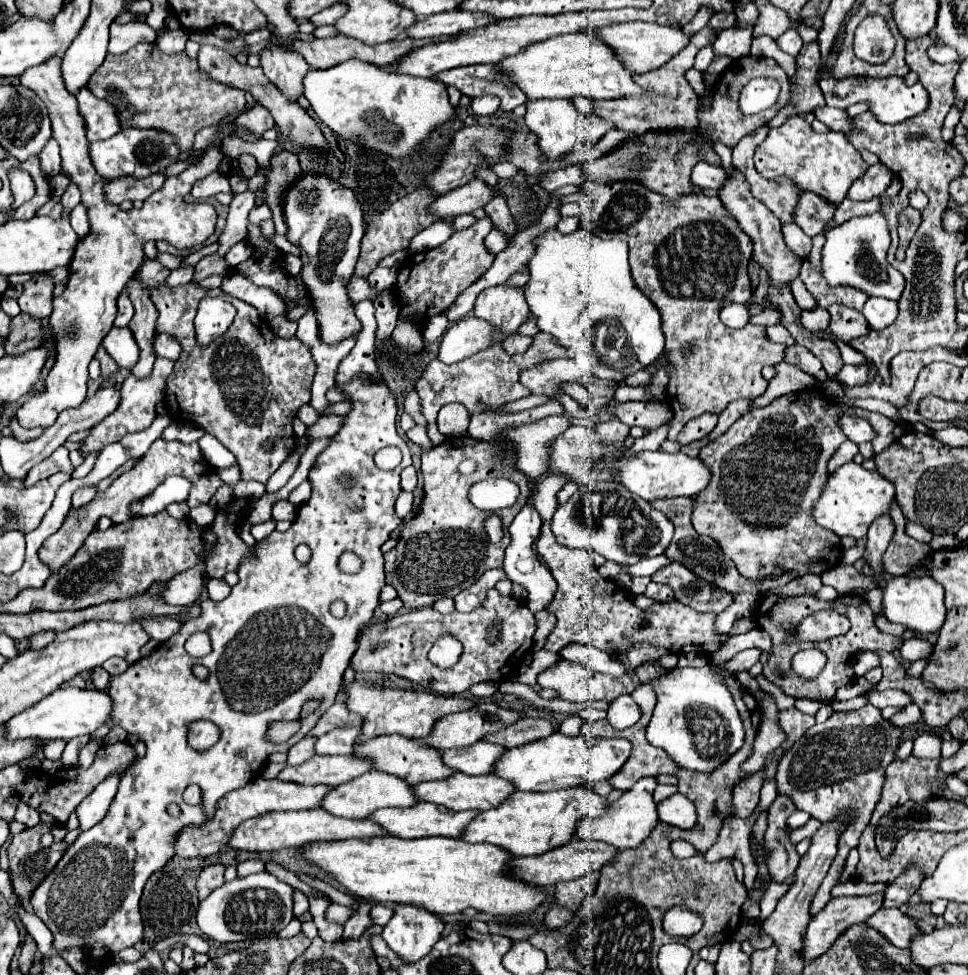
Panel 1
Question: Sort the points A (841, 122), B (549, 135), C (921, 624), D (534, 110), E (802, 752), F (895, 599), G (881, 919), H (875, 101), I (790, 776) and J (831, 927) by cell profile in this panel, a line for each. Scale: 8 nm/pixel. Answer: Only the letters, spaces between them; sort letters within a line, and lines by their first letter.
A
B D
C F
E I
G
H
J

